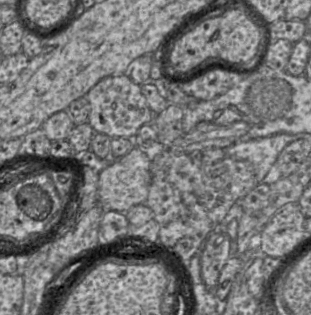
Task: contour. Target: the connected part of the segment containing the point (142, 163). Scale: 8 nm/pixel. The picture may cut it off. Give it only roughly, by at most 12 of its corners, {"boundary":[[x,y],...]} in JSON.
{"boundary":[[139,147],[98,173],[98,204],[145,204],[151,160]]}

